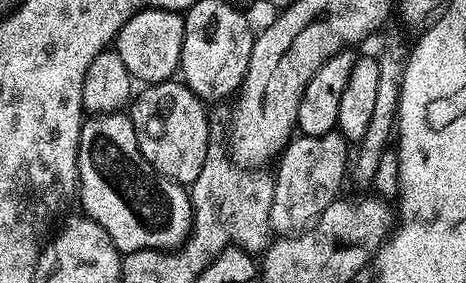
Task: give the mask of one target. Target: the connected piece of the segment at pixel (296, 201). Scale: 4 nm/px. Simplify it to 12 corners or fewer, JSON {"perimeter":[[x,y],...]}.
{"perimeter":[[296,136],[274,170],[270,227],[303,234],[341,193],[350,143]]}

